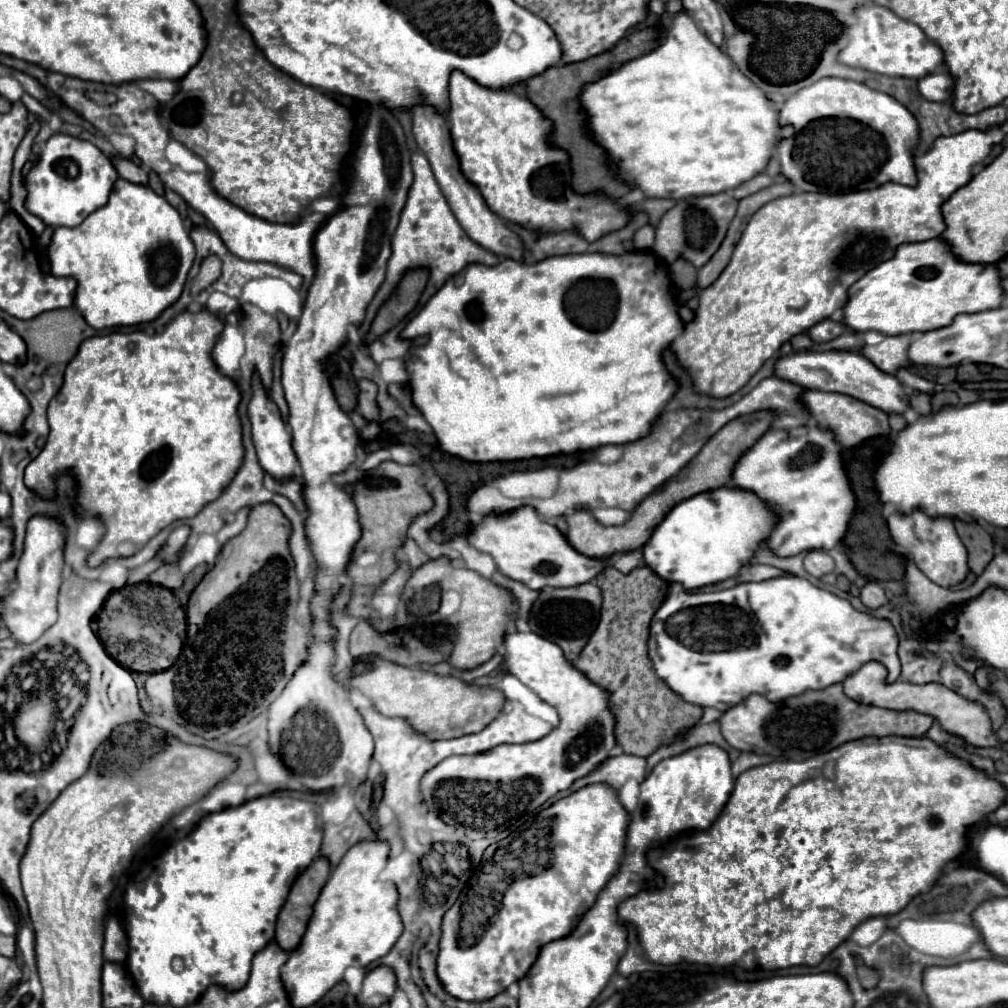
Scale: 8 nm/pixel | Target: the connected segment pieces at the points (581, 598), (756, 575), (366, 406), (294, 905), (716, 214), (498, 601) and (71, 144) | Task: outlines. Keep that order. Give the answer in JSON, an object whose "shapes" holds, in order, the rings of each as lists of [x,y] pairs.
{"shapes":[[[[583,583],[577,587],[555,589],[545,587],[535,601],[529,617],[529,627],[533,633],[545,637],[547,641],[557,643],[569,661],[575,661],[581,649],[587,645],[591,633],[599,623],[601,613],[601,589],[595,583]]],[[[745,565],[737,577],[739,581],[765,581],[765,579],[773,579],[781,575],[789,575],[789,573],[769,567],[769,565]]],[[[359,381],[359,407],[357,411],[369,419],[369,421],[379,421],[379,405],[377,405],[377,385],[363,385]]],[[[317,857],[293,883],[285,905],[277,915],[275,941],[281,949],[293,951],[309,923],[313,905],[331,875],[331,863],[327,857]]],[[[717,193],[717,195],[705,195],[705,197],[679,201],[673,209],[669,209],[663,215],[657,227],[653,251],[669,265],[675,259],[683,257],[691,261],[695,267],[703,267],[711,259],[711,255],[719,249],[727,233],[727,227],[731,219],[735,217],[735,211],[737,211],[737,201],[729,193]]],[[[439,557],[439,559],[427,561],[423,567],[419,567],[413,573],[413,577],[405,585],[403,603],[409,601],[417,591],[429,585],[439,585],[441,591],[461,593],[461,607],[447,619],[451,625],[457,627],[457,639],[455,639],[455,647],[453,647],[449,661],[459,669],[473,669],[489,661],[503,645],[507,625],[517,619],[519,605],[515,597],[507,589],[493,583],[491,579],[481,577],[477,571],[471,571],[465,567],[453,567],[449,557]]],[[[57,133],[49,137],[35,167],[25,175],[25,209],[37,215],[45,225],[77,227],[87,215],[107,203],[115,181],[117,171],[113,163],[93,143]]]]}

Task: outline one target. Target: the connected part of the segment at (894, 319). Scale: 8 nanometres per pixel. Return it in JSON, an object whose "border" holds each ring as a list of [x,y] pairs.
{"border":[[[941,237],[905,243],[895,259],[871,269],[859,283],[851,285],[845,305],[845,327],[853,331],[879,331],[883,335],[903,335],[913,331],[933,331],[953,323],[959,313],[979,313],[997,309],[1007,295],[1001,287],[997,265],[965,263]]]}

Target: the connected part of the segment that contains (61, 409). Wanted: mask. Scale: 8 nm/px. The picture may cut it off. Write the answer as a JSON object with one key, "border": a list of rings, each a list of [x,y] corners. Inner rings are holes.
{"border":[[[205,307],[199,309],[197,313],[183,311],[165,327],[165,331],[161,335],[147,335],[143,331],[133,331],[133,333],[95,335],[91,339],[85,339],[81,343],[75,359],[67,365],[63,387],[61,387],[59,395],[51,401],[49,411],[47,411],[49,427],[51,427],[47,445],[41,451],[41,455],[35,461],[31,461],[29,467],[25,469],[25,485],[29,489],[37,491],[39,495],[51,499],[51,497],[55,497],[55,493],[53,493],[55,477],[59,473],[67,471],[67,469],[71,469],[75,473],[75,477],[79,481],[79,497],[77,497],[79,515],[83,515],[83,517],[87,517],[87,515],[89,517],[101,517],[105,521],[105,527],[107,527],[105,537],[101,539],[99,547],[89,557],[89,565],[91,567],[99,565],[107,557],[129,557],[129,555],[135,555],[161,529],[169,527],[175,521],[195,517],[207,503],[215,501],[223,493],[223,489],[231,483],[231,479],[239,471],[239,467],[243,463],[243,453],[245,453],[245,449],[243,449],[243,429],[241,429],[241,421],[239,421],[239,415],[237,415],[237,407],[241,403],[241,393],[239,393],[237,383],[231,377],[223,375],[217,369],[217,365],[215,365],[215,361],[211,357],[213,345],[215,345],[217,337],[223,333],[223,327],[225,327],[223,319],[217,313],[207,311]]]}

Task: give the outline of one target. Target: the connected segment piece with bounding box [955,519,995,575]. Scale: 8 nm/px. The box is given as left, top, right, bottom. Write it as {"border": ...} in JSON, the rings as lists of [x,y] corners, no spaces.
{"border":[[[955,519],[955,529],[959,539],[969,551],[969,567],[975,575],[981,575],[987,563],[995,555],[995,543],[985,527],[981,527],[977,521],[961,521]]]}

